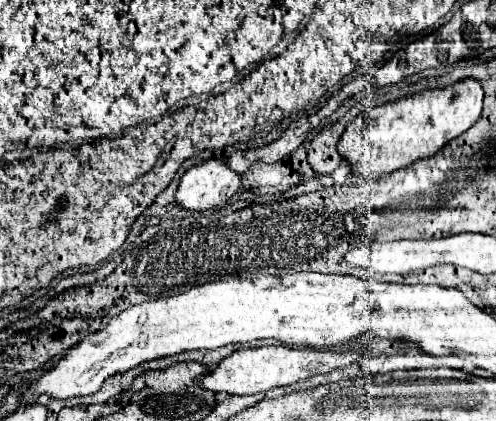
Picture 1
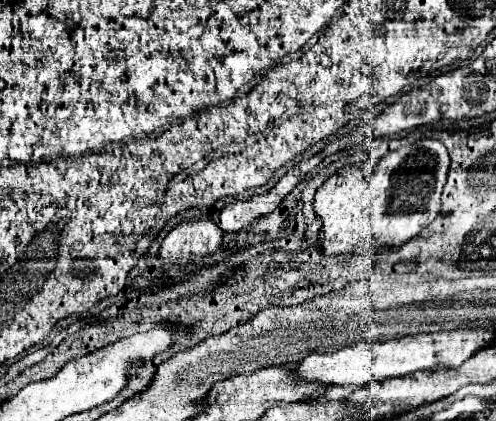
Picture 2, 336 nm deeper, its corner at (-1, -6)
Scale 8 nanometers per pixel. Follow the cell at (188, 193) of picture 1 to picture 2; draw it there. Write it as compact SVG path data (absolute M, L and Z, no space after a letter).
M211 218L181 220L161 242L159 254L171 264L199 266L203 256L215 252L221 244L223 232Z

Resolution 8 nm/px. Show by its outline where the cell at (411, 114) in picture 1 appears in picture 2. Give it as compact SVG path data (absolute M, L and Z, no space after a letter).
M427 138L379 158L375 168L365 168L358 163L358 171L362 172L358 176L344 173L342 182L341 176L329 176L313 200L315 212L323 220L323 252L363 254L363 250L377 250L385 244L403 244L419 234L441 210L439 198L447 182L449 164L445 144Z

